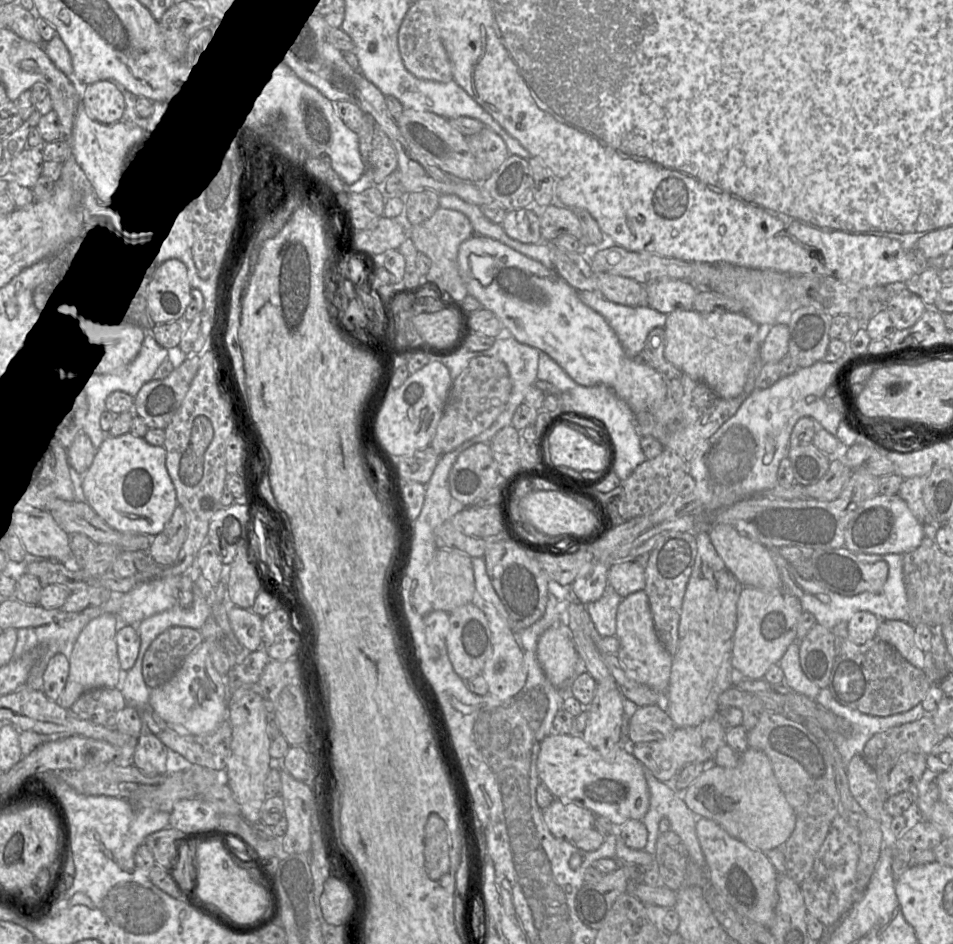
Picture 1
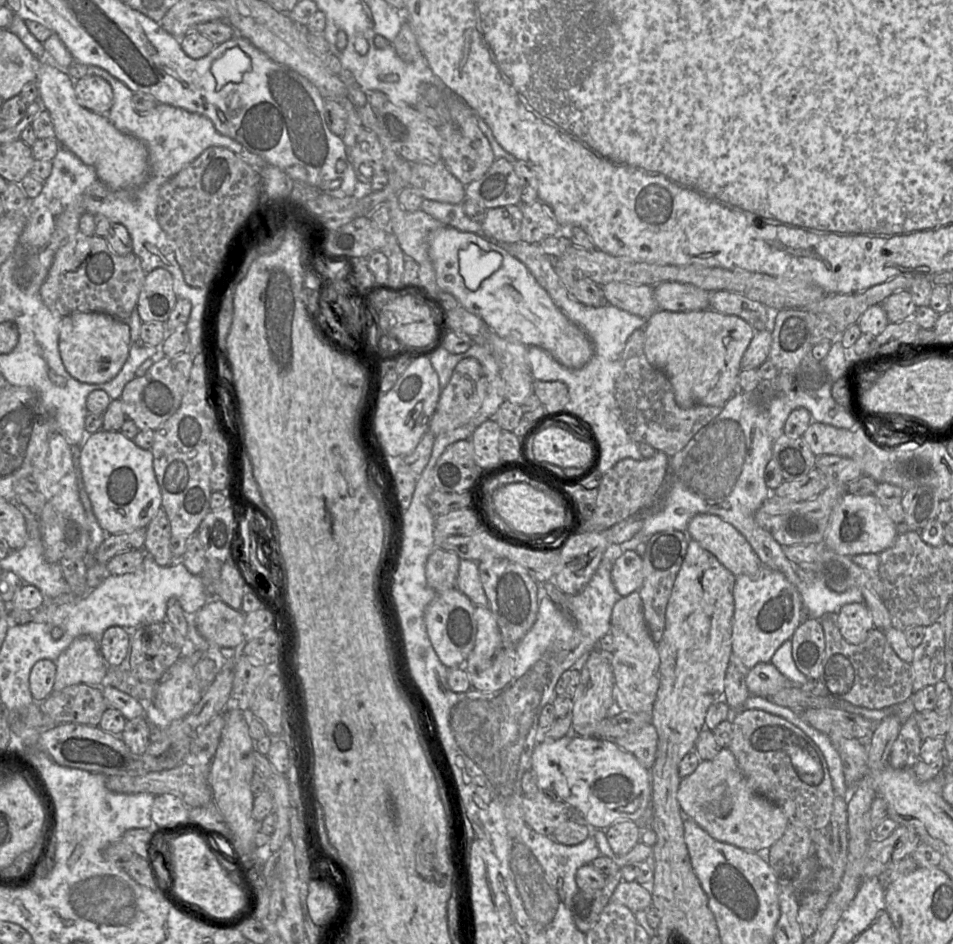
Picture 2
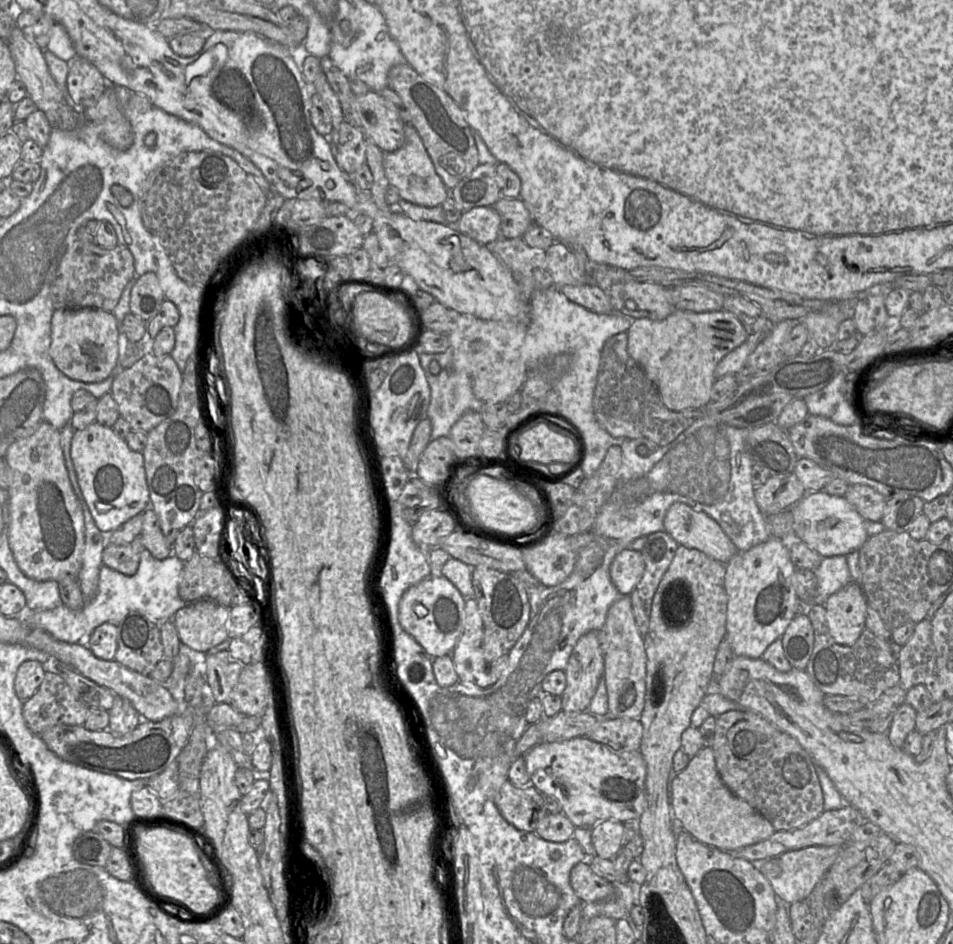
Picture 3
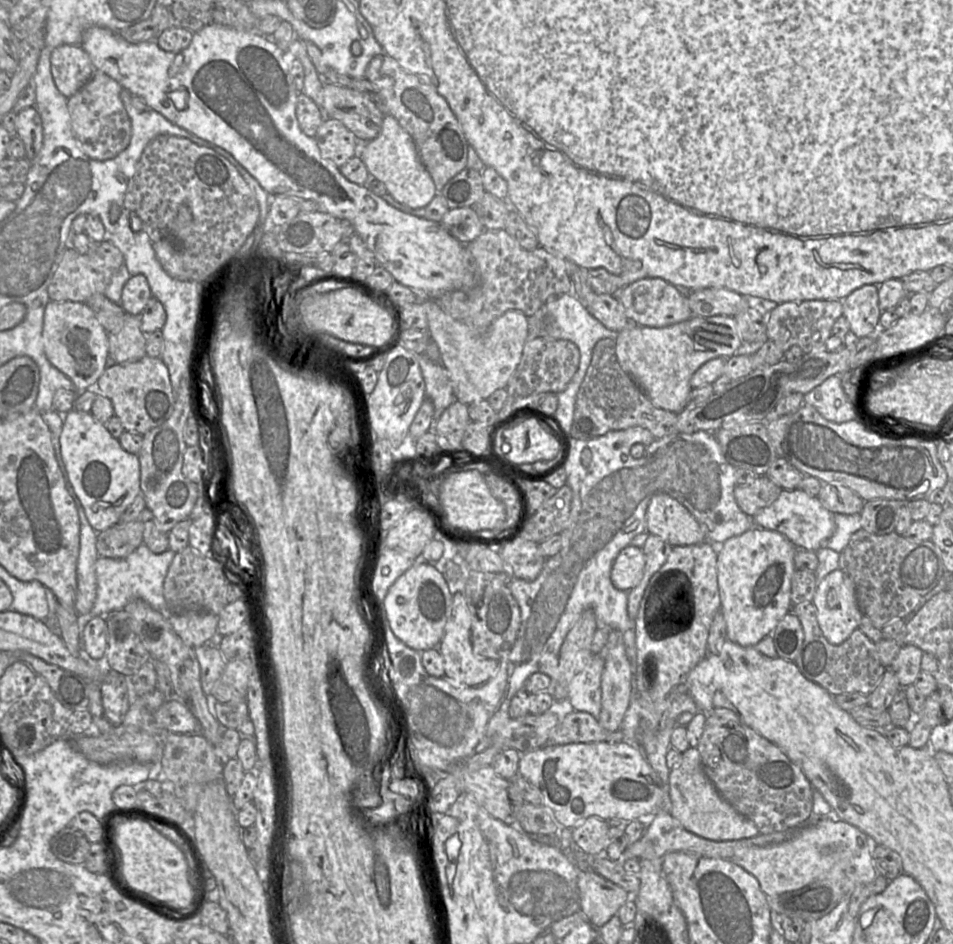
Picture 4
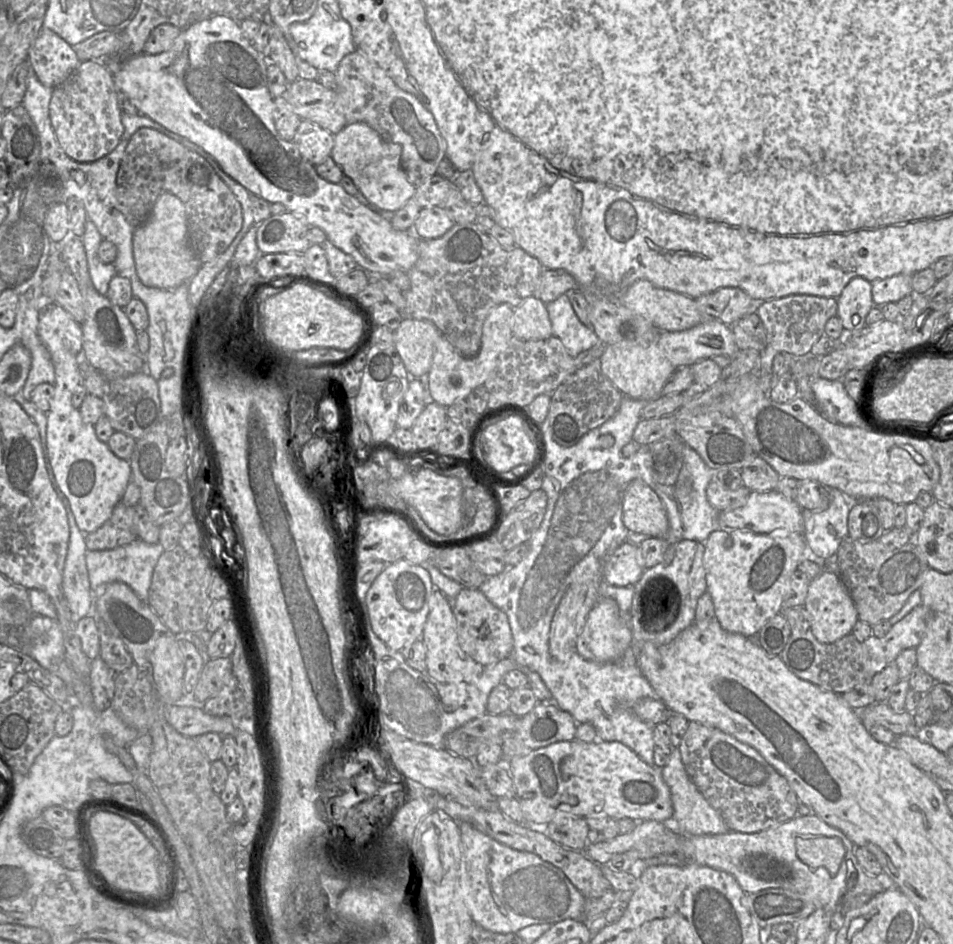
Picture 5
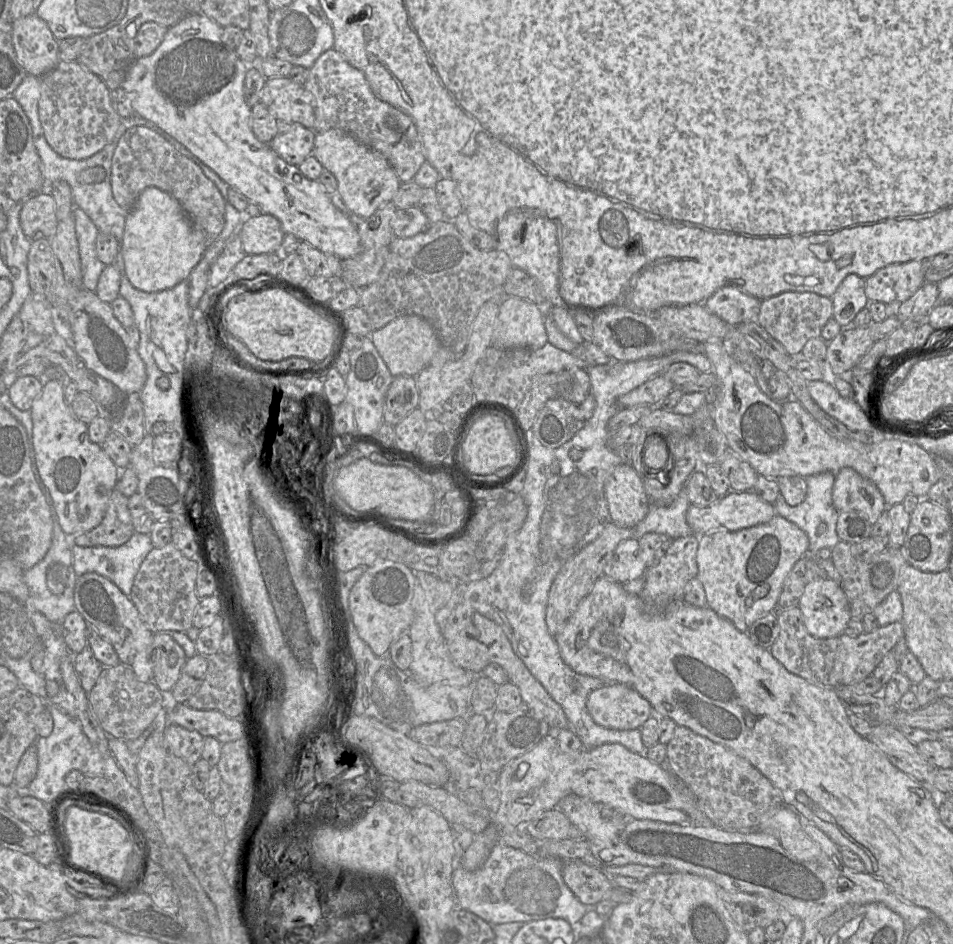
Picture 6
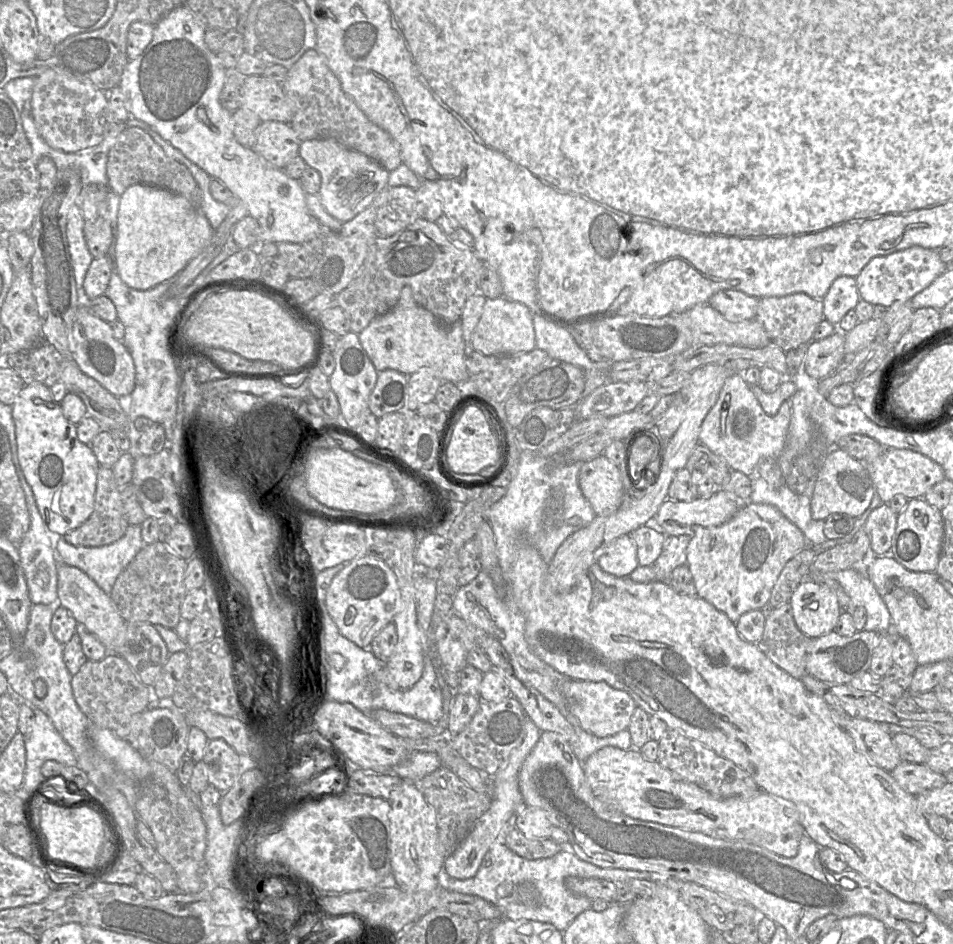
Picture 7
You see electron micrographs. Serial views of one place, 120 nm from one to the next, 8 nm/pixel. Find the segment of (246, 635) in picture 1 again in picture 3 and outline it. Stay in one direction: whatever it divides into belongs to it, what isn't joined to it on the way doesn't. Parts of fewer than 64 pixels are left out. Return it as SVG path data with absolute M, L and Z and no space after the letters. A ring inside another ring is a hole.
M211 599L186 603L173 616L181 643L196 651L207 652L228 639L230 608Z

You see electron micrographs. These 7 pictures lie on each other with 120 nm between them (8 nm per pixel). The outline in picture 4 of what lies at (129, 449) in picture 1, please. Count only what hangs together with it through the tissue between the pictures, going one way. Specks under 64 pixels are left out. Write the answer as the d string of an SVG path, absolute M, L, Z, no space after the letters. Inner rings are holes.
M74 408L62 414L60 451L69 481L78 496L90 525L103 531L118 523L125 509L141 493L138 455L125 451L105 425L90 412Z

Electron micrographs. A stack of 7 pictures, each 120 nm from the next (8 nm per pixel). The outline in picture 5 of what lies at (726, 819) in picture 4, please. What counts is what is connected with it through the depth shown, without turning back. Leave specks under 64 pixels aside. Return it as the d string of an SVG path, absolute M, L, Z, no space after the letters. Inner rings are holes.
M678 746L672 747L668 762L662 767L662 777L669 787L673 806L672 817L677 821L681 832L690 835L714 835L731 831L720 814L707 802L687 775Z

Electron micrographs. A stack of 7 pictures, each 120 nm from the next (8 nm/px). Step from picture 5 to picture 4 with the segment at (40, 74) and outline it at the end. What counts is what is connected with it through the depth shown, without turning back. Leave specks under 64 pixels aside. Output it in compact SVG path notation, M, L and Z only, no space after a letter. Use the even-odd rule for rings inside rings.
M61 45L51 51L51 73L57 89L66 98L78 92L93 76L89 56L78 45Z

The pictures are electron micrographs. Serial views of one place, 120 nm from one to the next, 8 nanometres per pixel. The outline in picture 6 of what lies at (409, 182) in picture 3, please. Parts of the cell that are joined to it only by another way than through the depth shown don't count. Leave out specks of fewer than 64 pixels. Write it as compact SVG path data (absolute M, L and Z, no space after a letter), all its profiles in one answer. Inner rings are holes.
M341 130L317 132L312 155L336 177L338 193L352 217L369 217L383 205L391 203L402 184L384 155Z

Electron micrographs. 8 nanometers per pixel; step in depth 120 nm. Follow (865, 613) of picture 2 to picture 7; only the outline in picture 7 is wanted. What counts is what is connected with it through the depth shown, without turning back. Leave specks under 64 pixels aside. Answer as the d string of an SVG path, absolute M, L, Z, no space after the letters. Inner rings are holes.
M809 579L796 588L789 604L798 629L810 638L833 631L842 613L835 593Z

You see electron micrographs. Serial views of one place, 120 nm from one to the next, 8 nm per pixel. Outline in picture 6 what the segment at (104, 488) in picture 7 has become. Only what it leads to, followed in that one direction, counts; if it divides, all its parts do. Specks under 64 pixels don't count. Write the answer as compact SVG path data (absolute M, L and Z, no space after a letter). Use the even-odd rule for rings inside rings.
M117 487L111 493L105 515L99 525L74 536L78 546L118 546L134 534L128 498Z

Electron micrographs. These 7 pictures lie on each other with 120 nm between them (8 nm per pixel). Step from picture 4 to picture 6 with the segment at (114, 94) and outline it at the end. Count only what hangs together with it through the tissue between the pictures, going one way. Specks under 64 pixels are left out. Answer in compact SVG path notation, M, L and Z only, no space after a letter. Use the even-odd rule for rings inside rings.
M62 62L40 77L38 114L44 136L51 148L68 159L86 159L112 142L121 117L116 112L110 90L94 73L78 62Z

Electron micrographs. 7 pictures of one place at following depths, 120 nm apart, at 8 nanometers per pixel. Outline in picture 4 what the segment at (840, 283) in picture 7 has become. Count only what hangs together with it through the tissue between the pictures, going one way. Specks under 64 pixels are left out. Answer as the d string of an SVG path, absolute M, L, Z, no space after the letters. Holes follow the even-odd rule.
M867 284L849 294L843 303L843 316L850 324L850 332L858 338L874 335L879 330L881 309L878 285Z

